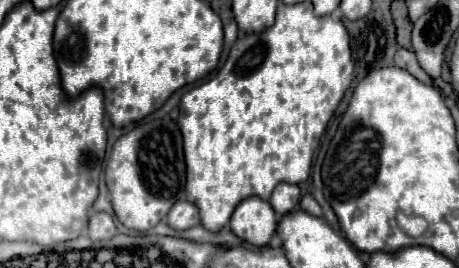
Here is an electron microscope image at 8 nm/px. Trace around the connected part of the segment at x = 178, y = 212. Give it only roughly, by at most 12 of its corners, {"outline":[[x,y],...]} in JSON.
{"outline":[[176,202],[166,218],[168,226],[188,230],[200,224],[192,202]]}

